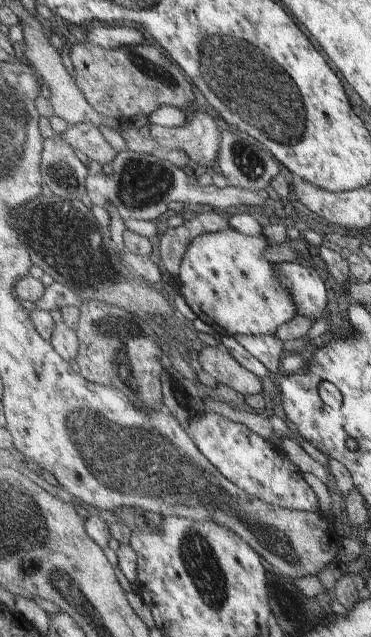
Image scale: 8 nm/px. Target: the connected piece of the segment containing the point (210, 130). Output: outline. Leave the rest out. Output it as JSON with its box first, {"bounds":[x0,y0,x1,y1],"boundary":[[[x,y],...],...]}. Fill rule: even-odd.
{"bounds":[150,106,220,172],"boundary":[[[202,106],[193,110],[185,110],[186,122],[182,126],[163,127],[150,124],[150,136],[160,146],[166,149],[183,151],[189,159],[196,162],[198,166],[204,168],[207,172],[212,172],[212,162],[218,160],[220,148],[220,130],[215,120],[210,116],[208,108]]]}

